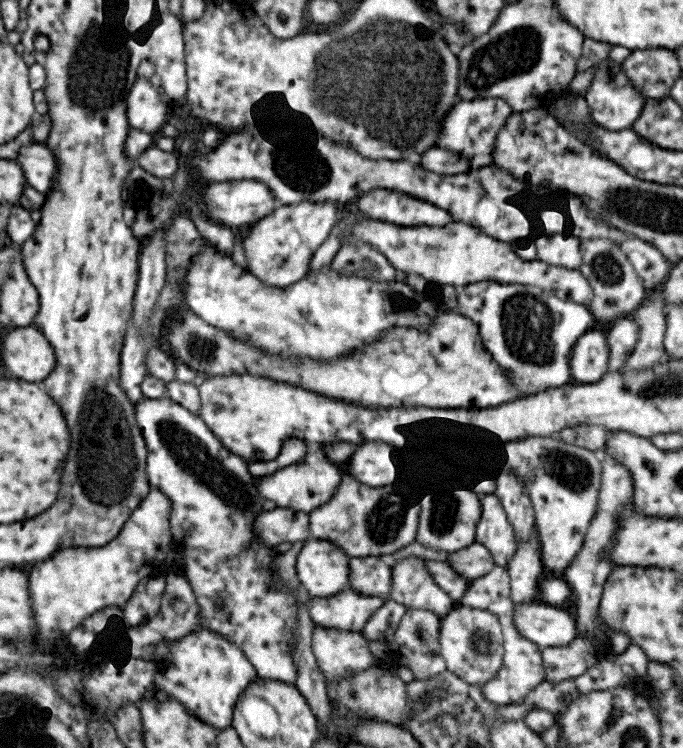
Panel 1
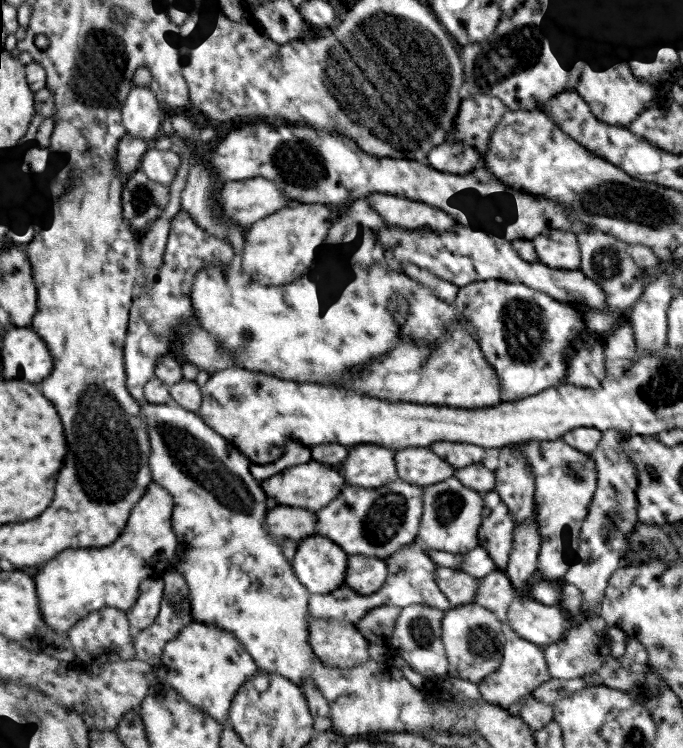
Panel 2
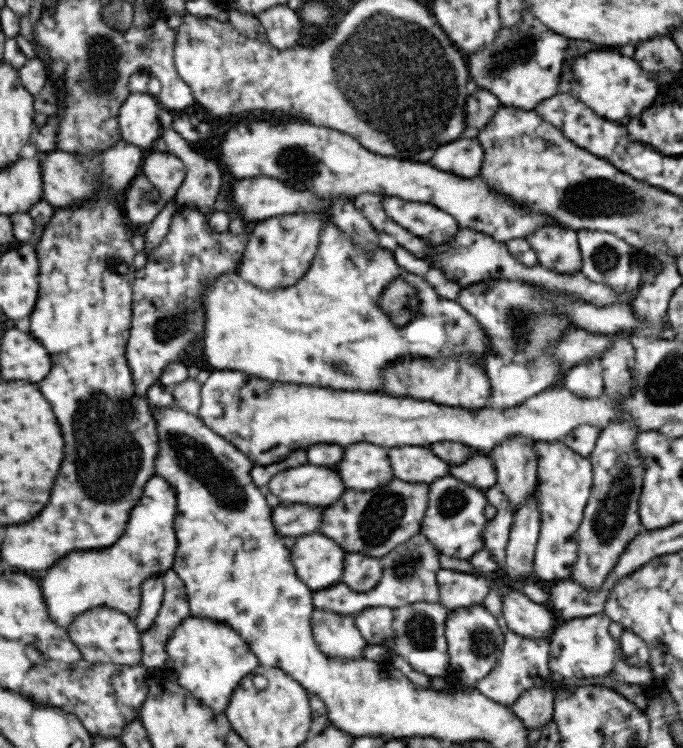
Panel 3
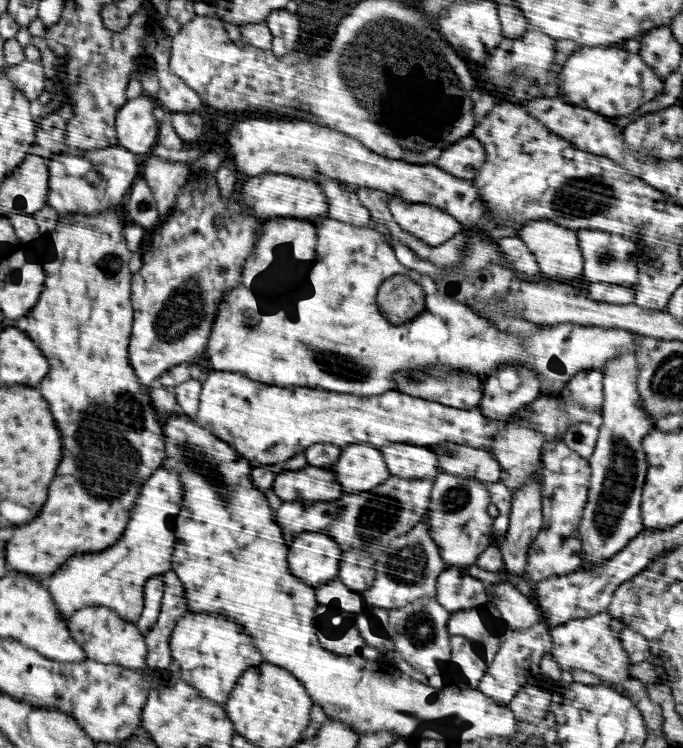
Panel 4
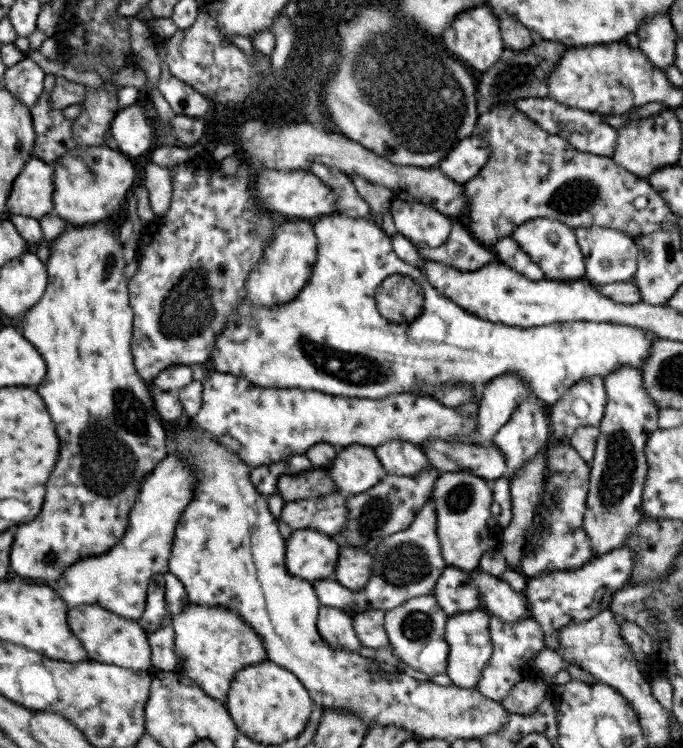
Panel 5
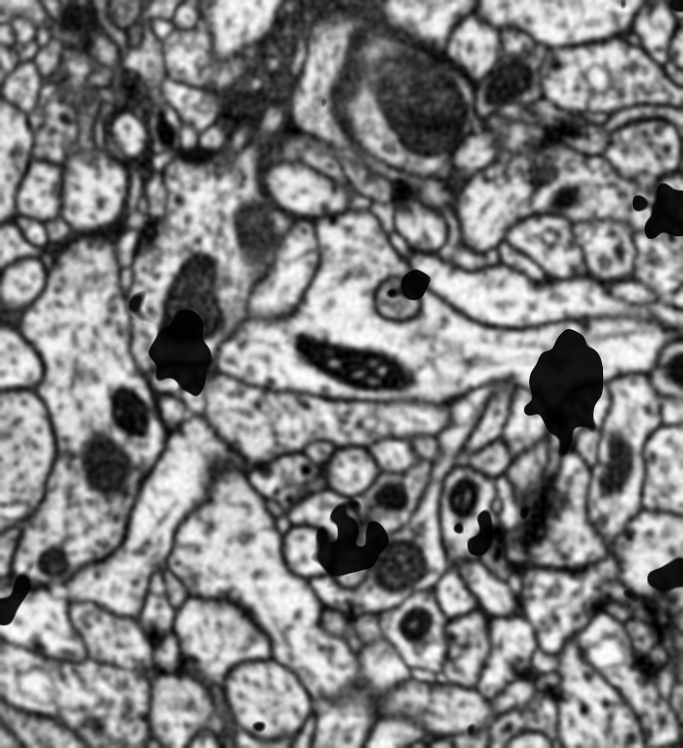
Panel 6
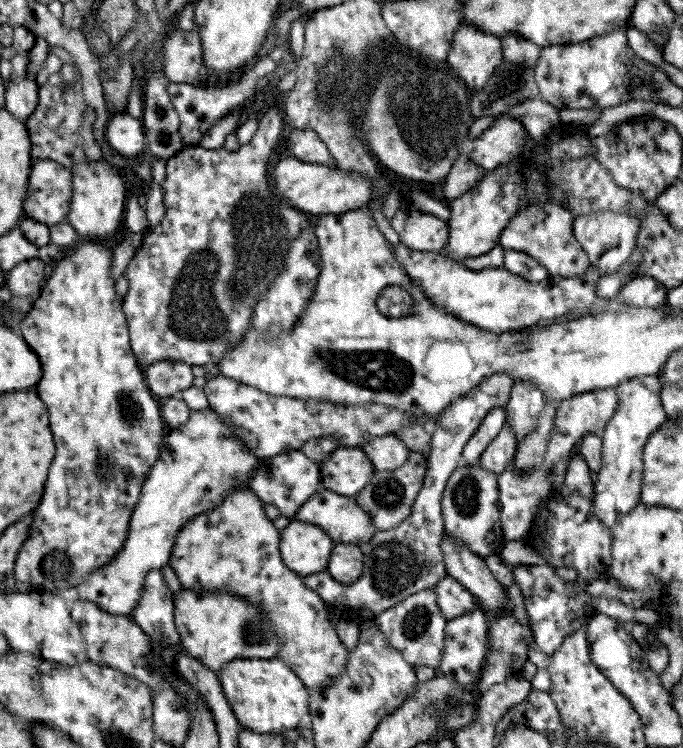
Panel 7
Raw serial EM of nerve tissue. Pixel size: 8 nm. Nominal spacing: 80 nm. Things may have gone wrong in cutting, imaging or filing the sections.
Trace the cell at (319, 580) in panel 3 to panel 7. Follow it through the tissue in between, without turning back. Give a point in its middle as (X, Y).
(304, 548)

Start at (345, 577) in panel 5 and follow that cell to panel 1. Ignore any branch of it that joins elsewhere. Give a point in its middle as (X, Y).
(370, 577)

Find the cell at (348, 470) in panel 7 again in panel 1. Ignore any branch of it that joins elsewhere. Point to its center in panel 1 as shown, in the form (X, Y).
(373, 464)

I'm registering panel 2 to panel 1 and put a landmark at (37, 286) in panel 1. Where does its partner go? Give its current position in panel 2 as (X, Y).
(37, 286)

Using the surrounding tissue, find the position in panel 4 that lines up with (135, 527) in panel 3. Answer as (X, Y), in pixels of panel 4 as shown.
(135, 527)

